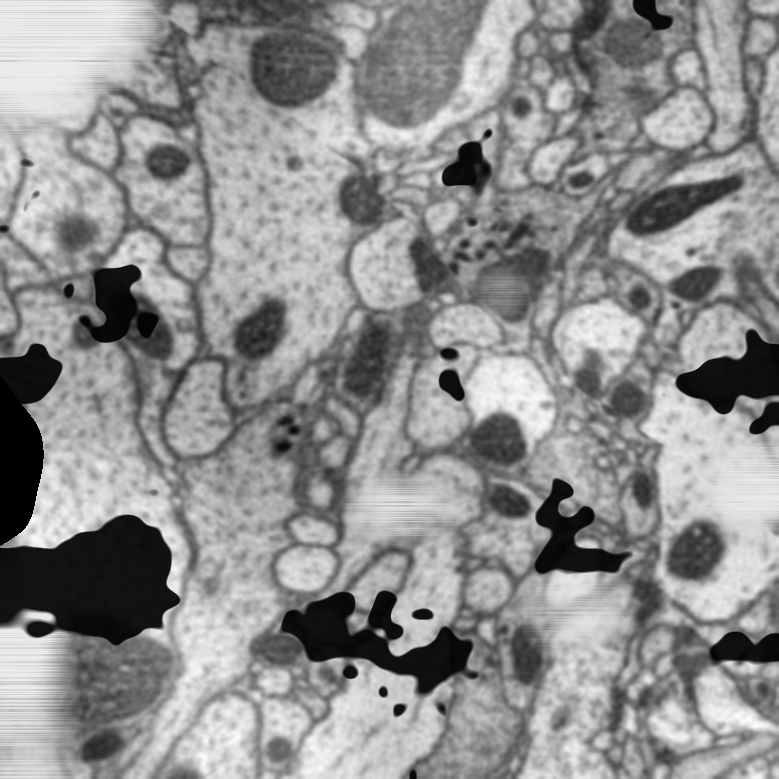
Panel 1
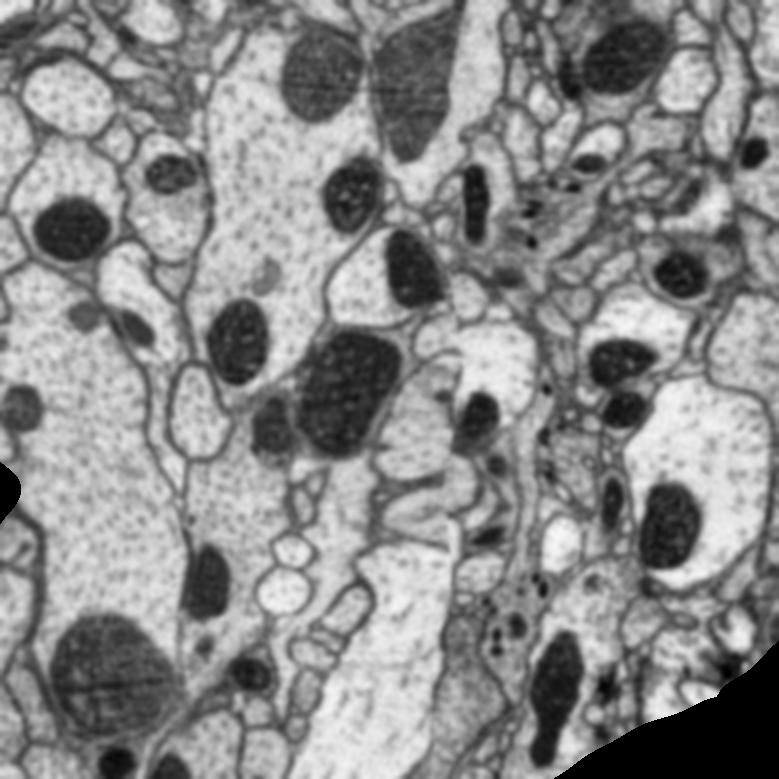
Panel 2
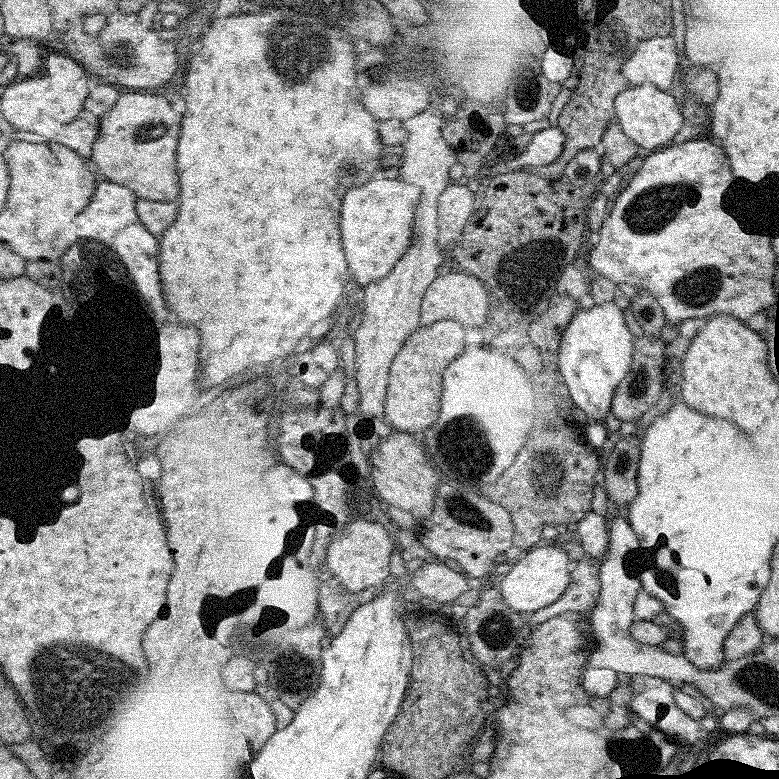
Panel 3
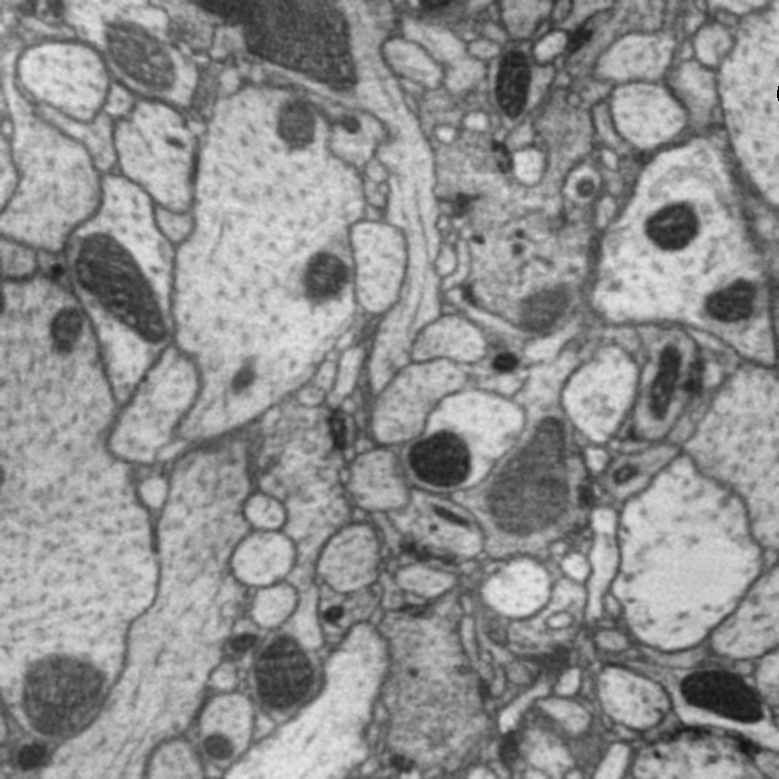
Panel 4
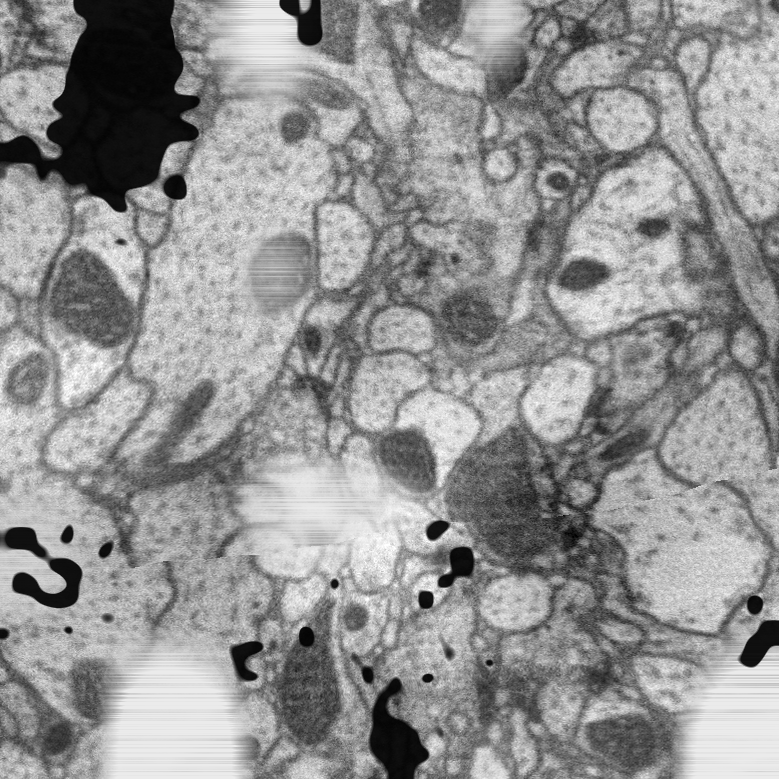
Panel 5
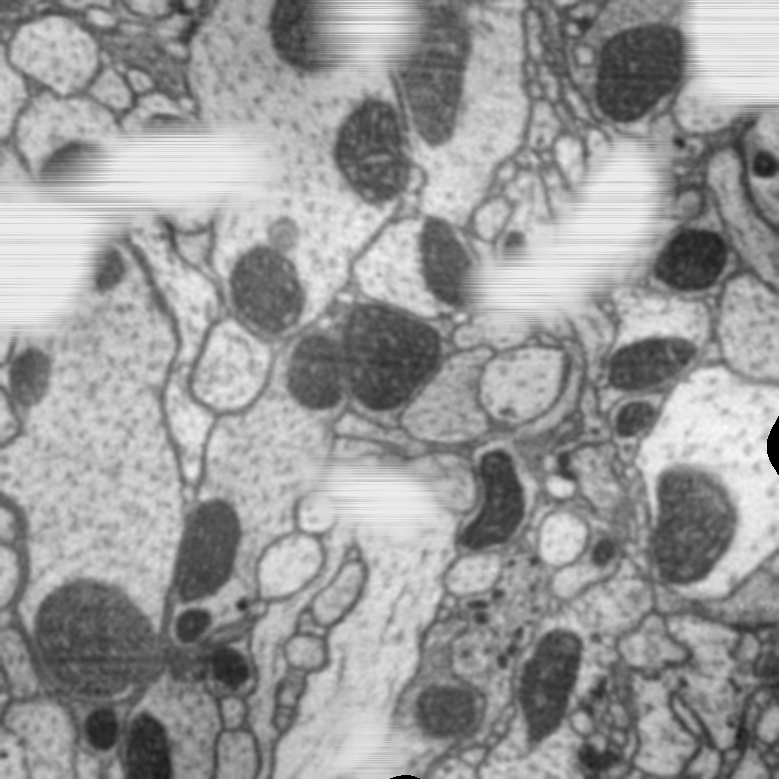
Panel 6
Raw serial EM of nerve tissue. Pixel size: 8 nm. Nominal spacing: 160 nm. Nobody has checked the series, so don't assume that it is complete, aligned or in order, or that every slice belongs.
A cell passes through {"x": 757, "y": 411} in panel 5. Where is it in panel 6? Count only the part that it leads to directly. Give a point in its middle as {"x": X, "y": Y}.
{"x": 765, "y": 336}

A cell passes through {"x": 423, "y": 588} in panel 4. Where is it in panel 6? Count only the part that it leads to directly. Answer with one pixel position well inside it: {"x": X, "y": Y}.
{"x": 471, "y": 574}

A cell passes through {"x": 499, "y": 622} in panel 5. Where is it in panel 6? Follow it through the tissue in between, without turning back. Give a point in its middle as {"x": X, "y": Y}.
{"x": 564, "y": 535}

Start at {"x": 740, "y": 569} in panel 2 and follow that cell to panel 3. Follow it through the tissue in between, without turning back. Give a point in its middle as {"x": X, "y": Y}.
{"x": 747, "y": 637}

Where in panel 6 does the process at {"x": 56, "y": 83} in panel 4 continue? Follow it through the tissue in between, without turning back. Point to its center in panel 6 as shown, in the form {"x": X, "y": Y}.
{"x": 54, "y": 49}

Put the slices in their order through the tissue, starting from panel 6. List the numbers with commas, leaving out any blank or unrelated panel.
6, 2, 1, 3, 4, 5

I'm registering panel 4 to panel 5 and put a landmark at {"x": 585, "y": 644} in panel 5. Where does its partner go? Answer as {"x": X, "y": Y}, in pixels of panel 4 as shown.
{"x": 566, "y": 649}

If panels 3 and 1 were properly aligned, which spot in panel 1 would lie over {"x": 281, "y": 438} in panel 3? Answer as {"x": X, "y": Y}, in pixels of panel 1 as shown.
{"x": 286, "y": 487}

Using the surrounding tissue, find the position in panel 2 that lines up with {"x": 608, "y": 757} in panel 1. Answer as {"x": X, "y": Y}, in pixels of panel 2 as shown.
{"x": 597, "y": 729}

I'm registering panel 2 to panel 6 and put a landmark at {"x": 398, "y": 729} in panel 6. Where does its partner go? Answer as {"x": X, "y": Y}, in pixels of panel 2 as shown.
{"x": 425, "y": 757}

